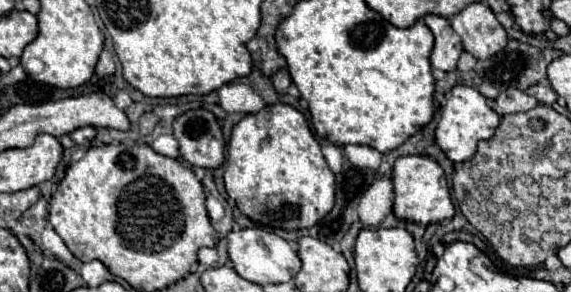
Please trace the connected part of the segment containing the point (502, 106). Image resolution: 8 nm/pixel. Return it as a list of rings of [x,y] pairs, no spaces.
[[[510,88],[510,90],[502,92],[502,94],[492,102],[492,108],[496,110],[496,114],[506,116],[506,114],[512,114],[512,112],[526,112],[526,110],[532,110],[536,104],[538,104],[536,98],[528,96],[528,94],[522,92],[522,90]]]

